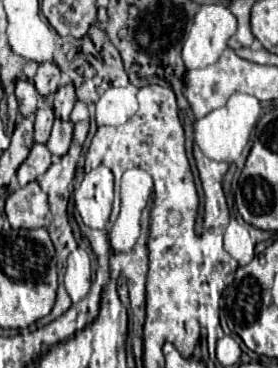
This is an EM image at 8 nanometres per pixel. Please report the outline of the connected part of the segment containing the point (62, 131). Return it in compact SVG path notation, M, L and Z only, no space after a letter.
M54 121L52 135L46 143L46 147L50 149L52 155L62 157L68 153L68 147L72 143L72 129L74 129L74 125L70 121Z

